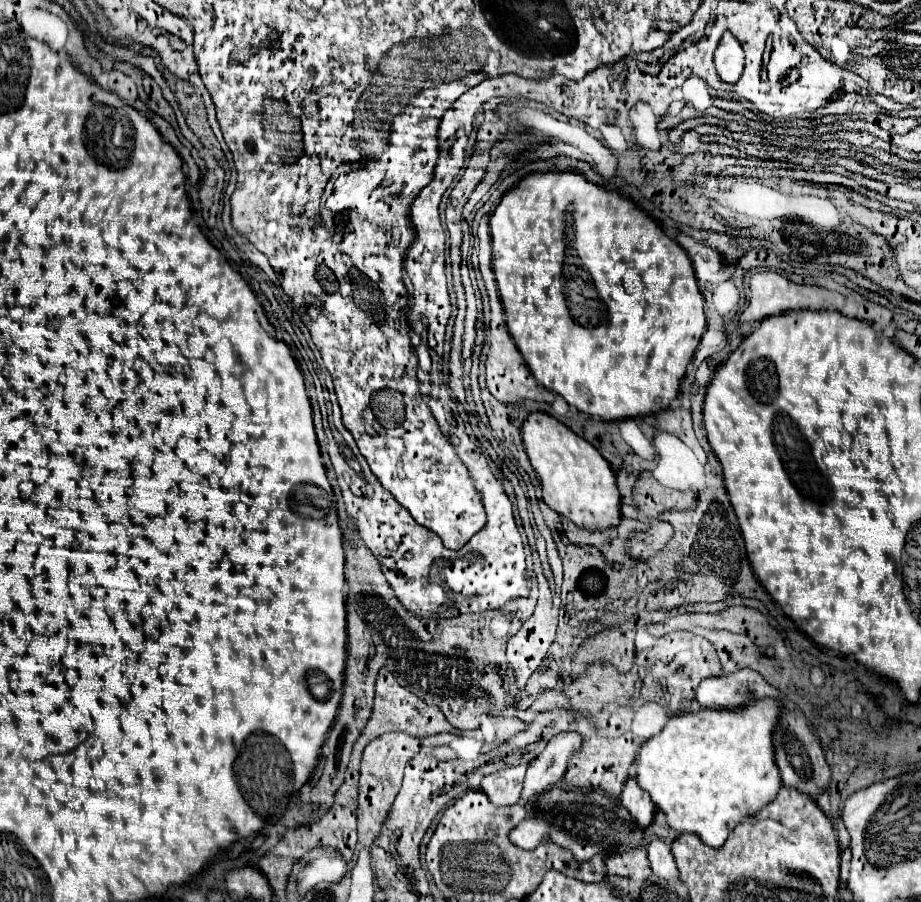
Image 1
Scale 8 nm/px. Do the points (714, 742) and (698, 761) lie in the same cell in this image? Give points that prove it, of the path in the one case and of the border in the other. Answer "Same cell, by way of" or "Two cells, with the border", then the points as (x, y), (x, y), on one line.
Same cell, by way of (711, 757)

